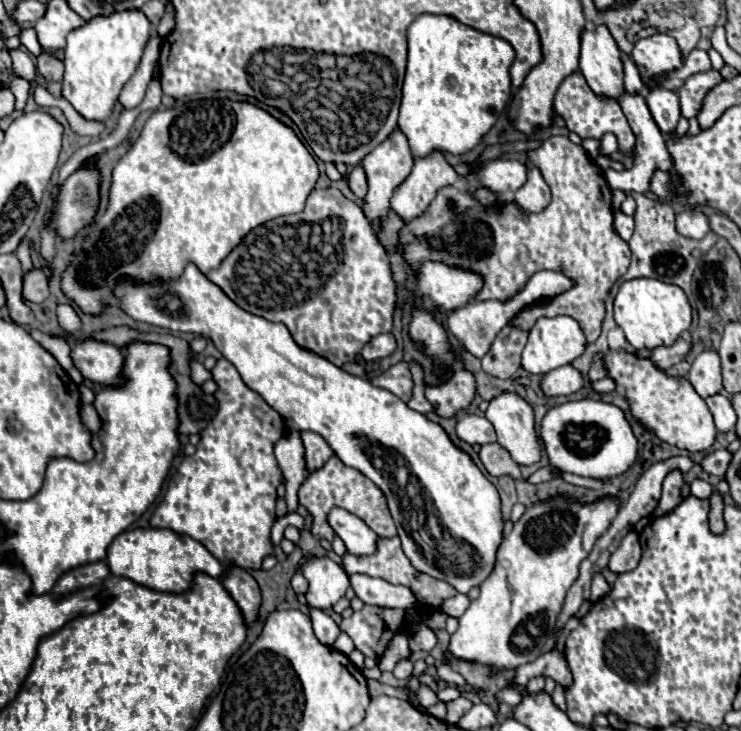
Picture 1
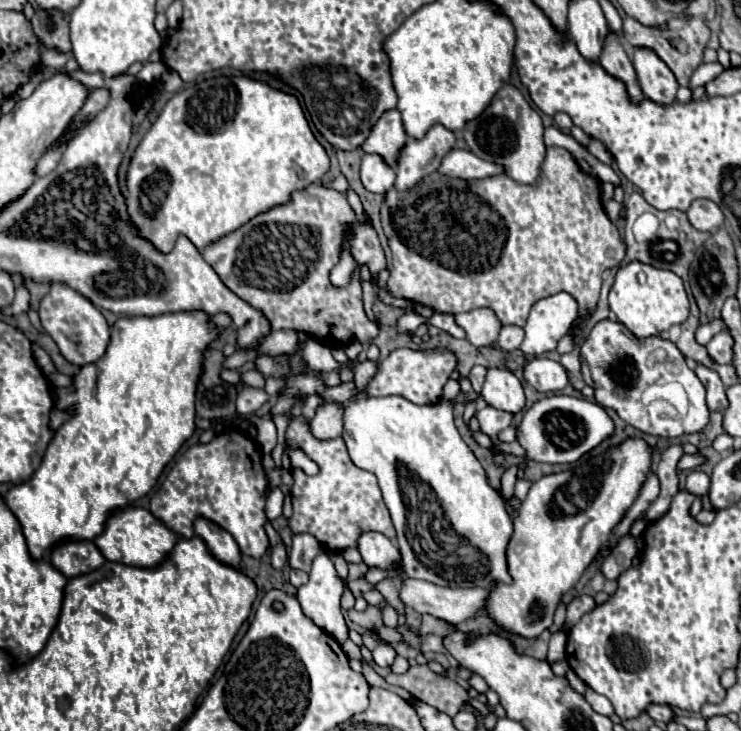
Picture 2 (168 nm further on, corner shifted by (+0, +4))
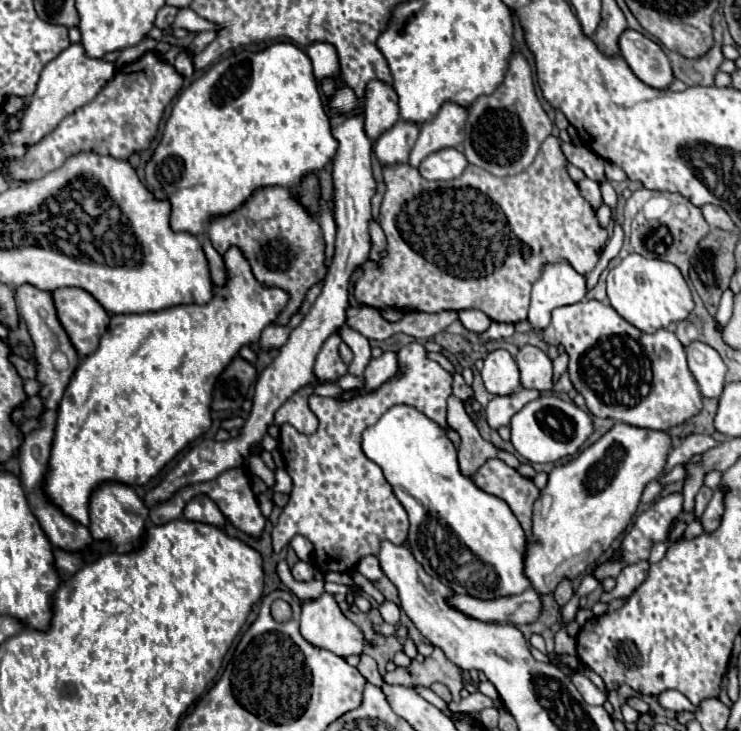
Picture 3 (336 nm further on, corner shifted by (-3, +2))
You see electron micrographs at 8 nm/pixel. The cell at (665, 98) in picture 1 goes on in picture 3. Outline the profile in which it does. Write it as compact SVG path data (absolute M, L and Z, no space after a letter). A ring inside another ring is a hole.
M627 28L619 36L619 54L625 58L633 74L653 88L667 88L673 80L669 58L661 46L637 30Z

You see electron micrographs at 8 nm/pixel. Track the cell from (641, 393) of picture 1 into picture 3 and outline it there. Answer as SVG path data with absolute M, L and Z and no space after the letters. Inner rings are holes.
M581 300L577 304L559 306L551 314L551 324L545 330L535 330L529 320L515 324L517 332L535 332L543 338L547 346L563 346L569 356L569 378L573 388L583 394L587 402L587 410L597 418L613 418L631 426L653 428L653 430L669 430L693 414L701 410L701 392L697 390L697 382L689 374L685 362L685 350L679 338L661 328L655 334L645 334L637 330L633 324L623 320L609 304L599 300Z

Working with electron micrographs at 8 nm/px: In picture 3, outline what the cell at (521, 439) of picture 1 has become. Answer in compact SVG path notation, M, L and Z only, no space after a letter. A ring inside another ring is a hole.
M503 348L487 354L481 376L483 376L487 392L491 394L513 394L513 390L521 386L519 368L513 356Z

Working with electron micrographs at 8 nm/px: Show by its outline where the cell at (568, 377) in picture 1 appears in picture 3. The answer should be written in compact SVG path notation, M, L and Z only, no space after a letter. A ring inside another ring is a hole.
M523 346L519 348L515 356L519 372L521 372L521 384L525 388L535 388L541 392L547 392L553 388L551 378L553 378L553 364L549 356L535 346Z

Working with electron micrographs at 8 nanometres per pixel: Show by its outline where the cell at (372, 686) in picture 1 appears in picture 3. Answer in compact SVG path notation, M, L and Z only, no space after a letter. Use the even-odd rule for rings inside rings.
M361 654L361 662L359 662L357 670L361 672L361 676L363 676L367 682L371 682L371 684L375 684L375 686L381 686L383 678L381 678L381 674L377 672L377 664L375 664L375 660L373 660L371 656Z

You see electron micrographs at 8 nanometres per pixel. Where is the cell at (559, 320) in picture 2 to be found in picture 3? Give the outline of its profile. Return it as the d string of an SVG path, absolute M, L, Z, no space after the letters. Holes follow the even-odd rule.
M567 260L547 264L541 278L533 284L529 322L535 328L549 326L553 308L581 302L585 292L585 278Z

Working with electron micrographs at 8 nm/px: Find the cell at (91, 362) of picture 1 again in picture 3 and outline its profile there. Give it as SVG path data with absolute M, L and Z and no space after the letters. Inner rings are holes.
M59 288L53 292L57 316L69 334L79 356L89 356L97 350L101 336L109 326L109 314L83 288Z

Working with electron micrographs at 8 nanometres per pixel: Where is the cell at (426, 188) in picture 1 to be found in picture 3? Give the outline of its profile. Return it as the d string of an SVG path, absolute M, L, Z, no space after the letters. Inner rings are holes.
M445 102L437 116L421 124L419 138L409 154L409 164L419 166L421 160L441 148L455 148L465 138L467 108L457 102Z

